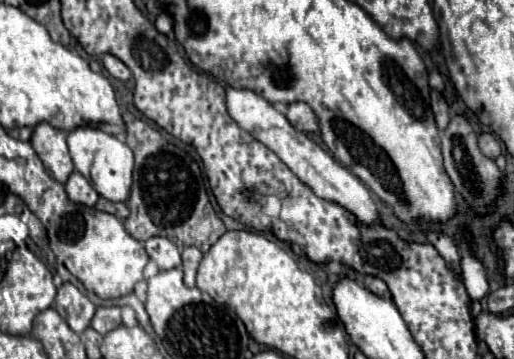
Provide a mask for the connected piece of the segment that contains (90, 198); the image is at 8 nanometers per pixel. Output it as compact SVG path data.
M73 172L65 184L65 190L69 194L69 198L77 204L85 204L85 206L95 206L99 194L95 192L95 188L79 174L79 172Z

